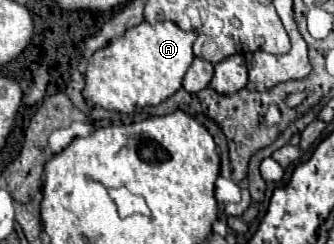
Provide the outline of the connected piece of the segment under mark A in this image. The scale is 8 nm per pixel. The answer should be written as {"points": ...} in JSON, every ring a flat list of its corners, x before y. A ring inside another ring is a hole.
{"points":[[142,22,128,28,124,36,114,38,110,46,92,54,84,74,84,100,120,114,144,106,158,106,182,86,182,78,194,60,192,42,194,34,182,32,174,22,158,22,156,26]]}

